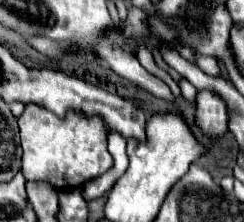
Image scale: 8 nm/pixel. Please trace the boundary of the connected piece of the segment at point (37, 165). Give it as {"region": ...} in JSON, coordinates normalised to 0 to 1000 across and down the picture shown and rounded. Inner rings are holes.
{"region":[[[115,468],[74,532],[90,631],[90,784],[131,820],[197,820],[230,856],[328,847],[344,820],[418,793],[459,757],[459,703],[434,676],[434,586],[410,532],[344,532],[279,505],[262,541],[197,495]]]}

